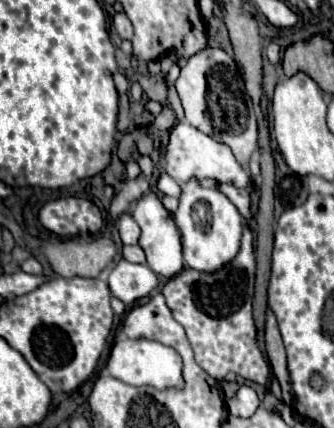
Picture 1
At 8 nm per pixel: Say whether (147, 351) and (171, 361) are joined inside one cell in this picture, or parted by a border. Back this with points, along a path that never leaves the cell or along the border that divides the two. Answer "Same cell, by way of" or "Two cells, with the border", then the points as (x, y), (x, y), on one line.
Same cell, by way of (159, 360)

